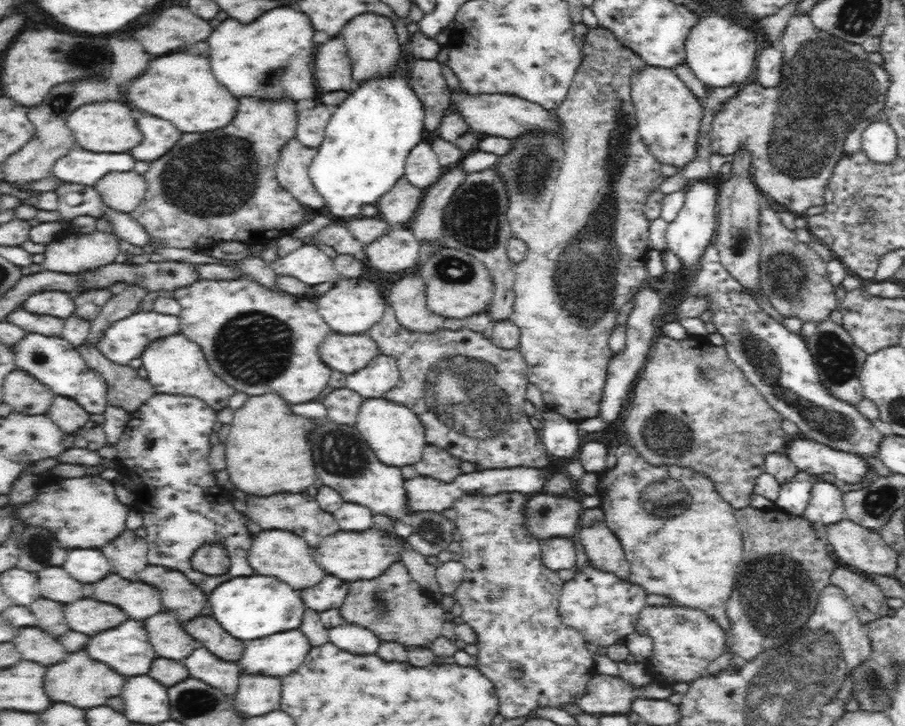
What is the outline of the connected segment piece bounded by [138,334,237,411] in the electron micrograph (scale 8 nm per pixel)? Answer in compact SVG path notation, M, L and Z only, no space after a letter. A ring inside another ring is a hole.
M183 334L146 344L142 352L138 352L138 360L142 360L142 368L146 369L146 380L156 393L195 396L221 411L228 407L230 396L237 392L210 371L202 351Z

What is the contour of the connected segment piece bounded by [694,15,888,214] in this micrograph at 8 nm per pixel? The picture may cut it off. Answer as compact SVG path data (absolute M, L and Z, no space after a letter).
M791 15L786 32L782 38L782 66L780 66L780 73L778 84L762 86L760 83L745 84L739 91L728 98L725 102L720 104L720 110L714 114L712 122L710 122L710 130L706 132L706 140L708 142L697 142L697 134L695 133L694 152L697 156L710 154L718 154L718 156L734 156L738 154L746 154L750 159L750 166L754 168L754 176L752 182L756 188L760 188L768 198L772 198L776 204L786 206L786 210L792 214L806 213L807 209L814 206L823 206L825 204L825 192L827 190L828 182L830 181L831 172L835 163L846 152L846 137L850 132L854 132L854 127L864 118L871 118L876 115L883 108L886 100L887 91L887 77L880 65L872 66L868 60L868 54L864 51L862 45L852 44L838 38L837 36L828 34L820 30L810 20L809 16Z

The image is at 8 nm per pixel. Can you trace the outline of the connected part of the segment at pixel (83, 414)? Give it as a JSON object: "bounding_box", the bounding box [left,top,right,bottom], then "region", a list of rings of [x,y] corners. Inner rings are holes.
{"bounding_box":[47,395,89,433],"region":[[[55,395],[47,415],[66,433],[81,430],[89,420],[89,412],[69,396]]]}

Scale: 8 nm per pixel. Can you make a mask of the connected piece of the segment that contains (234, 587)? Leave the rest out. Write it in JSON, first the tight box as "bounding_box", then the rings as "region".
{"bounding_box":[208,574,306,640],"region":[[[254,574],[228,580],[226,584],[214,588],[208,596],[208,608],[212,610],[212,618],[228,634],[232,634],[238,640],[256,640],[277,635],[278,632],[299,630],[306,609],[300,594],[301,591],[276,580],[273,576]]]}

